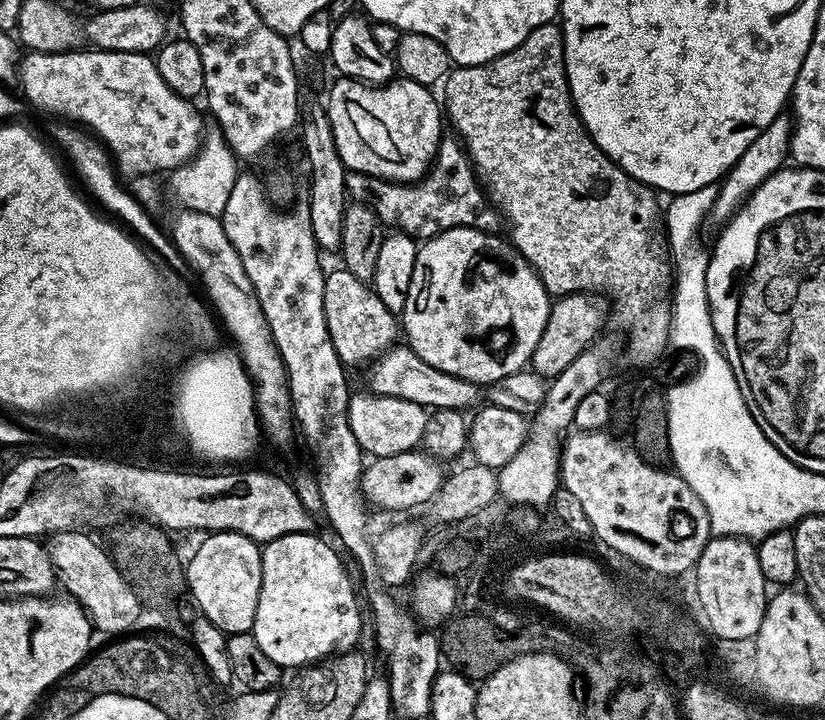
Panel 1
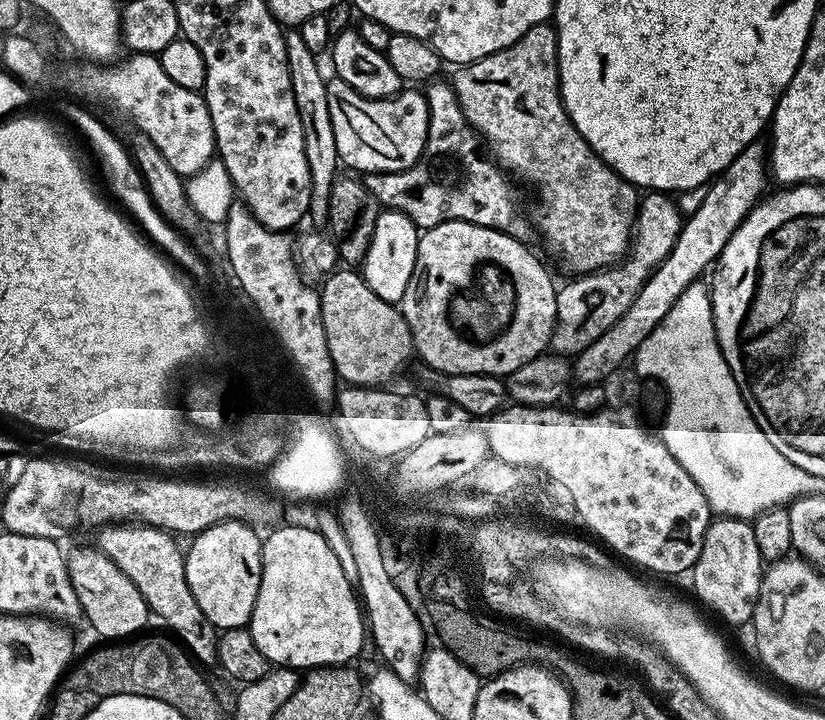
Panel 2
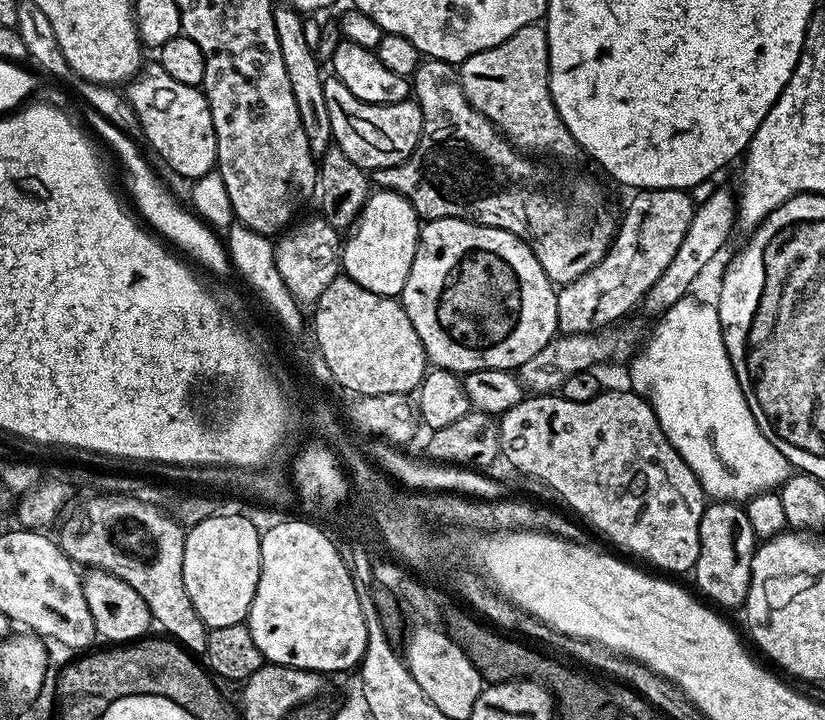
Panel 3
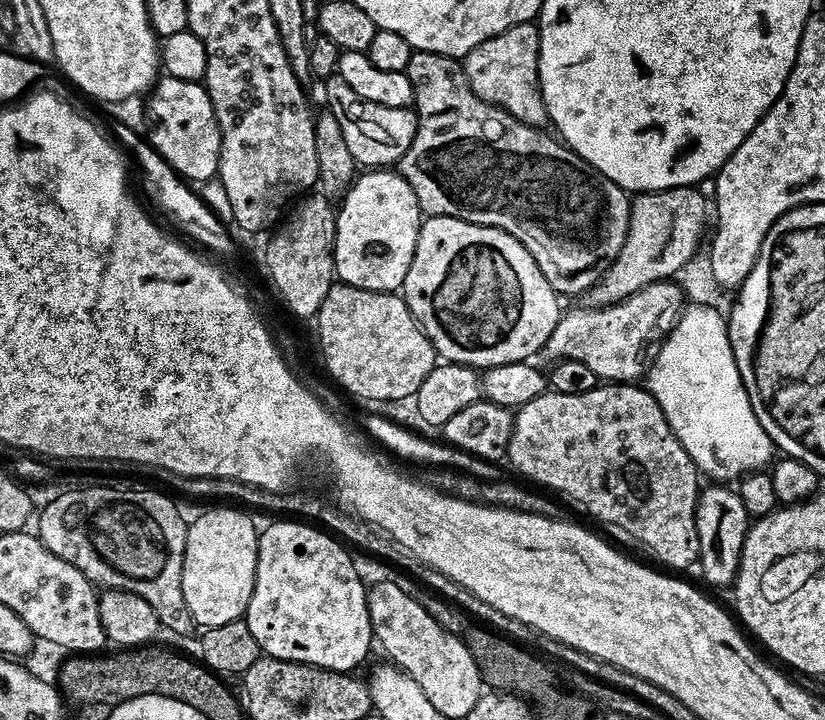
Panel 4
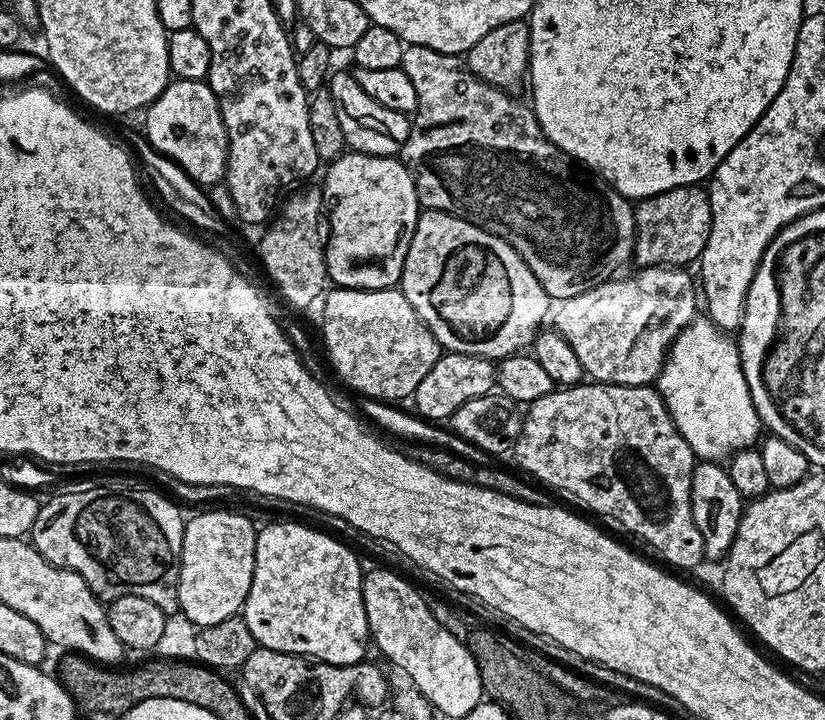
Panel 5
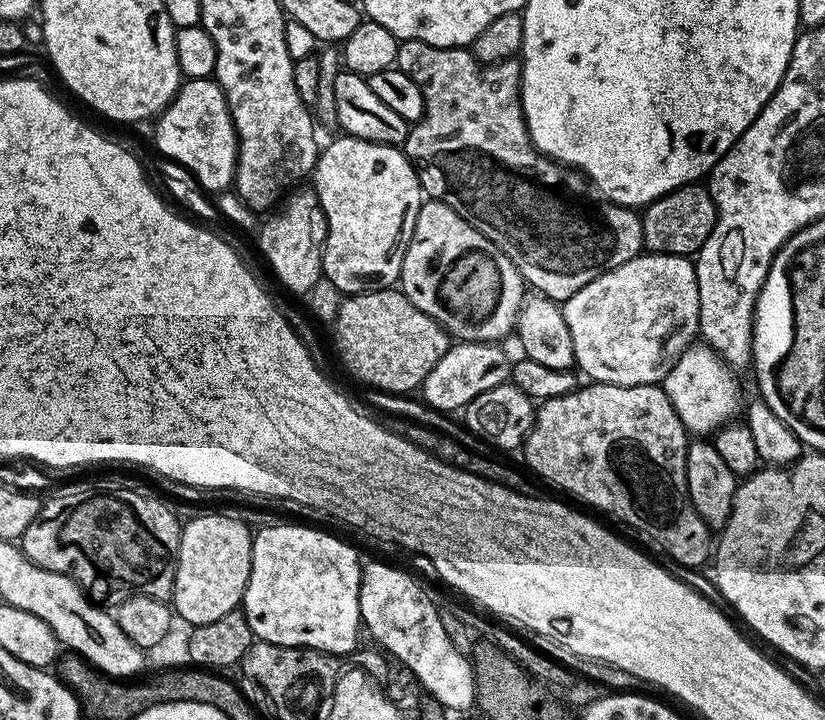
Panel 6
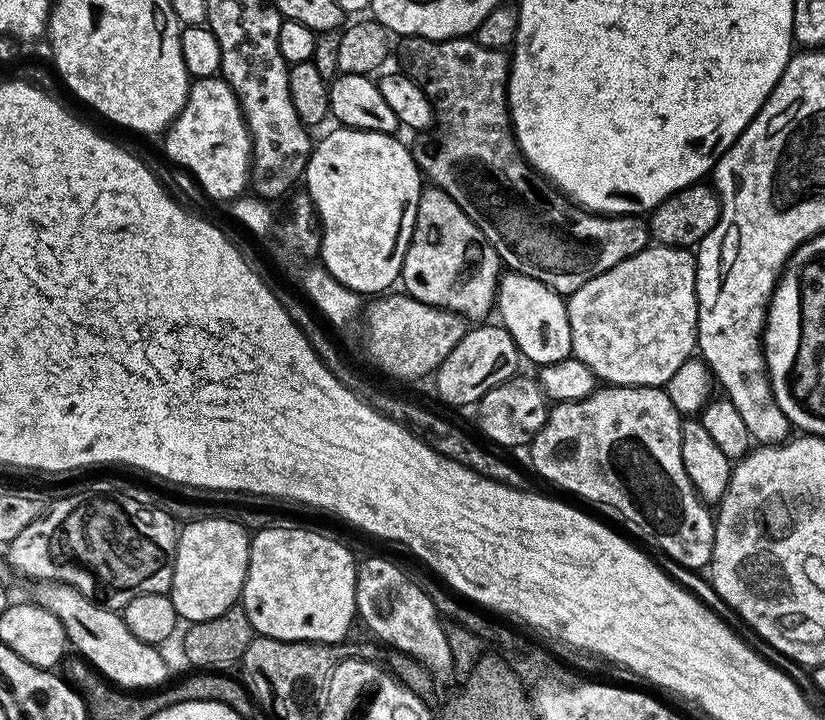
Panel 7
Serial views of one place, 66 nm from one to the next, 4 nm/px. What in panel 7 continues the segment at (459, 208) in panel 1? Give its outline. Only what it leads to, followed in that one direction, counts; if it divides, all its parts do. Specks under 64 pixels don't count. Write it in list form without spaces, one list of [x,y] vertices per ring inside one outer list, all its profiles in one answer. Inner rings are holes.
[[[406,36],[399,43],[400,60],[405,64],[403,67],[406,69],[407,75],[411,76],[419,84],[420,89],[424,91],[426,98],[432,104],[436,127],[435,132],[437,131],[436,144],[430,145],[429,148],[419,149],[417,147],[415,149],[416,164],[427,179],[428,176],[432,179],[429,181],[435,187],[446,190],[446,194],[450,194],[450,198],[454,202],[458,202],[458,206],[462,206],[466,218],[470,218],[470,222],[474,222],[474,226],[478,226],[478,230],[482,230],[482,234],[488,239],[490,246],[494,246],[494,250],[500,256],[501,265],[505,269],[521,272],[530,278],[538,278],[538,282],[550,286],[558,293],[571,294],[577,292],[582,286],[586,286],[586,282],[590,282],[590,278],[598,278],[598,274],[618,266],[618,262],[622,262],[626,258],[638,254],[643,248],[649,247],[650,224],[647,219],[641,218],[639,215],[605,216],[599,212],[589,212],[588,209],[581,208],[578,204],[573,204],[560,189],[552,187],[539,172],[534,171],[529,166],[524,155],[520,152],[520,148],[516,145],[516,134],[512,130],[512,116],[508,112],[508,69],[510,67],[510,56],[507,51],[498,48],[487,48],[478,43],[474,38],[431,40],[421,36]]]

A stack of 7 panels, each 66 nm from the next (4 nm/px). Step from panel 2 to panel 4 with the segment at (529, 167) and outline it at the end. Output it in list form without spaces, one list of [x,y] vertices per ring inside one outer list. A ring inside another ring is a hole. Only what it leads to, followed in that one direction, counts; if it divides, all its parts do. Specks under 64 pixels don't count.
[[[529,22],[510,26],[494,38],[486,38],[470,54],[463,57],[464,73],[478,98],[496,104],[507,110],[511,116],[523,124],[544,126],[549,123],[548,111],[540,93],[540,76],[538,74],[538,46],[540,29]]]

